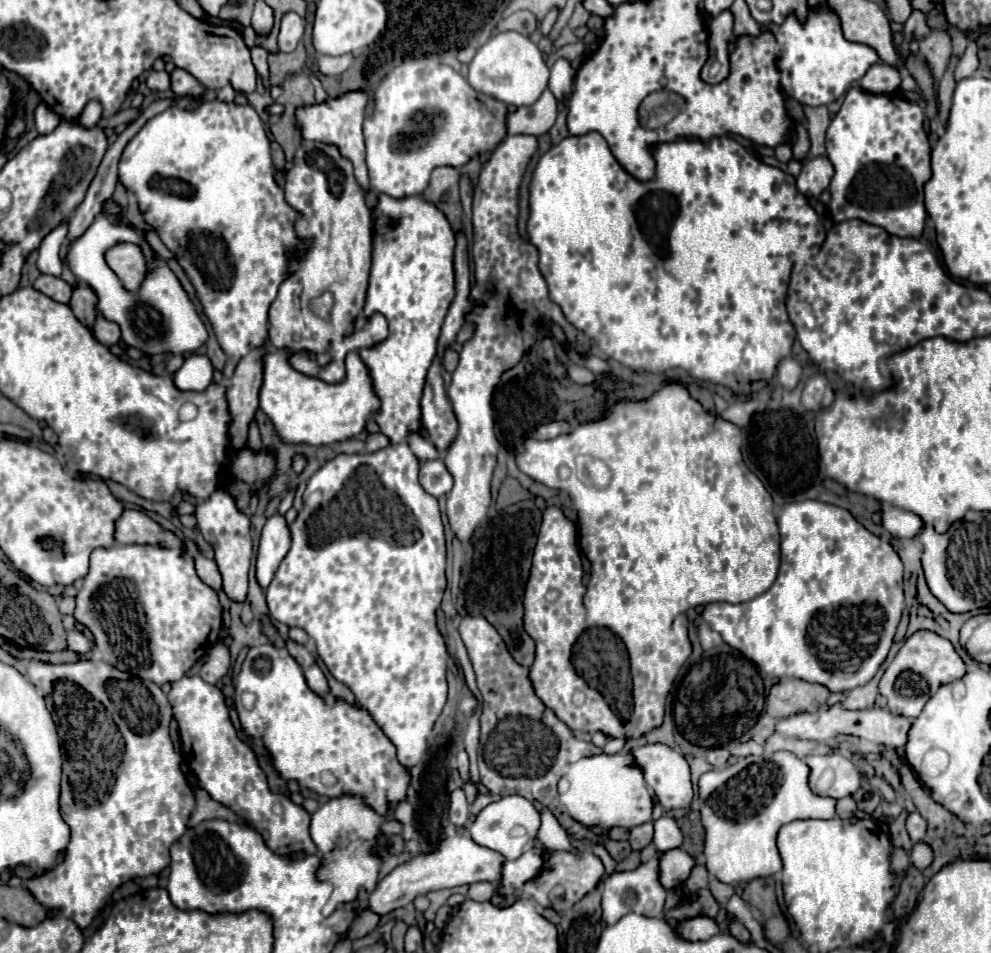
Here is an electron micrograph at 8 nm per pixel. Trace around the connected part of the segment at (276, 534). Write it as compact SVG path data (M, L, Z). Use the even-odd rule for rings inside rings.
M274 514L268 518L266 526L262 528L260 548L258 548L258 560L256 560L256 578L262 588L270 584L274 578L274 572L278 570L280 562L284 560L284 554L288 552L288 546L292 544L290 526L284 520L282 514Z

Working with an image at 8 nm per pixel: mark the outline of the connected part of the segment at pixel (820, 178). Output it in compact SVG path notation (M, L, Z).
M826 156L810 158L802 164L802 172L796 178L796 186L804 196L820 196L822 190L828 188L834 176L834 166Z

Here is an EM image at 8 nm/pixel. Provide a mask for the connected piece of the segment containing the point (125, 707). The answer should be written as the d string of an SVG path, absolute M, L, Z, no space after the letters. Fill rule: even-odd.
M34 660L28 664L26 674L30 682L42 690L58 728L64 756L60 814L70 826L70 842L64 860L56 870L46 870L26 880L26 888L44 908L66 914L84 930L106 906L116 888L136 876L144 878L148 872L160 874L170 864L168 850L186 832L186 822L194 808L194 794L180 770L182 758L174 752L168 734L172 706L158 684L94 660L80 660L74 664L44 664Z

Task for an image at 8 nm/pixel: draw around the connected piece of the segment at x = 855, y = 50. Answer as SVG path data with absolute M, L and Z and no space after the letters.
M824 2L822 10L810 10L806 24L800 24L796 16L788 16L784 24L774 24L772 32L780 48L778 70L782 88L790 98L796 98L806 106L820 106L838 100L846 94L852 82L860 80L866 70L880 60L880 56L870 46L848 42L842 36L838 16L832 14L832 10Z

